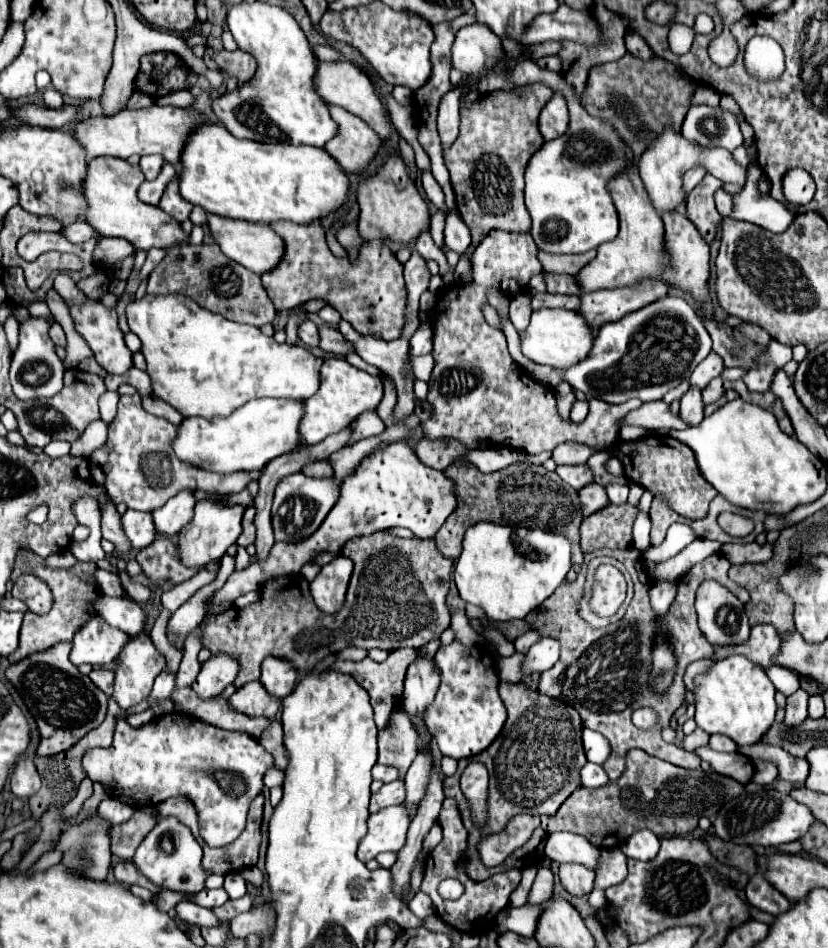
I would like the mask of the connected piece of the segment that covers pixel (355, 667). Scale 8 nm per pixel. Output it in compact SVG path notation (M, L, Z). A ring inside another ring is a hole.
M434 640L434 642L426 644L426 646L420 648L420 650L412 650L412 648L394 650L394 652L388 656L388 660L384 660L384 662L374 662L374 660L370 660L370 658L364 658L364 660L360 660L360 662L336 660L332 668L354 676L356 682L368 690L368 694L370 694L370 698L372 698L372 708L374 708L376 726L378 726L378 728L384 728L384 726L388 726L388 722L390 722L390 712L400 706L400 696L402 696L402 692L404 692L404 676L406 676L406 670L408 670L408 666L410 666L410 662L414 662L414 658L418 656L418 652L422 652L422 654L434 654L434 652L438 650L438 646L440 646L440 642Z

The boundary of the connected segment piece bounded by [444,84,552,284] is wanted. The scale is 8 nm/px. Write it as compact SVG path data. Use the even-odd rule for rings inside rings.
M530 84L524 86L522 96L496 92L460 110L460 134L456 142L444 150L444 164L452 178L456 208L472 234L472 244L460 256L454 270L458 284L470 282L470 256L490 230L530 232L530 216L524 206L524 168L532 154L544 144L538 130L538 116L550 98L552 90L548 86Z

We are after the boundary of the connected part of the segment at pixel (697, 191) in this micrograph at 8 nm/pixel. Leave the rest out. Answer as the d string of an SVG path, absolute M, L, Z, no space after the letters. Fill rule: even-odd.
M706 174L704 180L688 194L686 198L686 214L688 220L692 220L700 232L700 236L712 244L716 240L716 230L722 222L722 216L718 214L714 206L712 194L722 188L722 182L714 178L712 174Z

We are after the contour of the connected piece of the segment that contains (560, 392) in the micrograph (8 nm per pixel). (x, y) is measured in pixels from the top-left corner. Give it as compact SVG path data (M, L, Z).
M566 382L558 384L558 388L556 388L556 400L558 400L558 412L562 414L562 418L568 418L570 416L570 406L576 400L574 394L572 394L570 384L566 384Z

